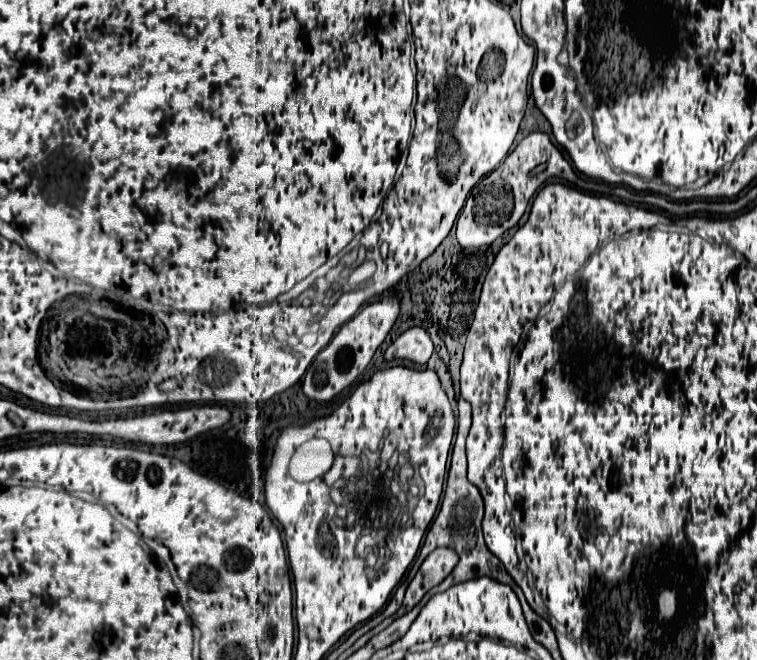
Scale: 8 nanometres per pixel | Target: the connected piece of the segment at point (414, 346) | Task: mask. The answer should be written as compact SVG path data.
M413 326L405 330L385 352L385 360L407 358L415 364L427 364L433 354L433 342L429 334L421 326Z

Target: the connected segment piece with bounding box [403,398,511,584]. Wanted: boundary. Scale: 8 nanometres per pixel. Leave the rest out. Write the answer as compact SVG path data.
M459 398L459 416L457 416L457 438L455 438L455 448L453 448L453 458L451 458L451 470L449 470L449 480L447 480L447 488L445 488L445 496L441 502L441 510L435 518L435 522L431 524L429 532L425 535L424 544L420 548L415 560L410 565L404 581L414 578L414 571L418 571L426 556L433 548L439 546L451 546L455 548L455 552L459 552L459 564L453 570L453 584L465 582L465 580L473 580L473 578L481 578L481 576L491 576L511 584L511 576L507 574L505 566L499 562L499 558L487 548L485 540L483 540L483 532L481 532L481 520L483 520L483 498L477 490L477 486L473 486L467 480L467 458L465 458L465 438L469 434L471 428L471 404L463 398Z

